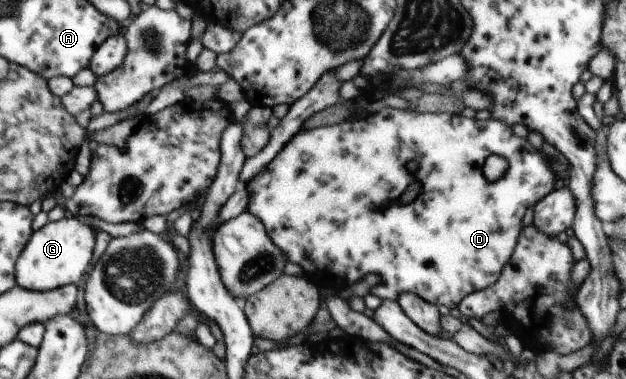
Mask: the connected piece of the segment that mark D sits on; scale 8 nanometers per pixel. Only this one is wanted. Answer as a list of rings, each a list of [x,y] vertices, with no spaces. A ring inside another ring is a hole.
[[[385,107],[376,113],[370,114],[367,118],[358,119],[358,121],[344,120],[338,125],[298,131],[273,160],[258,175],[254,175],[254,179],[246,183],[245,188],[250,194],[247,212],[260,219],[264,224],[268,237],[272,239],[272,243],[284,253],[284,257],[290,263],[300,265],[302,271],[304,271],[304,278],[310,284],[314,284],[319,290],[332,289],[332,291],[339,292],[344,287],[349,287],[362,281],[368,273],[376,273],[376,275],[380,275],[382,283],[372,287],[369,293],[379,297],[381,300],[390,299],[390,301],[397,301],[397,297],[402,291],[410,291],[414,295],[422,297],[428,303],[437,306],[444,305],[444,307],[454,309],[454,307],[458,307],[460,301],[467,295],[488,288],[496,283],[504,269],[504,265],[510,261],[516,243],[518,243],[518,238],[523,228],[522,218],[524,213],[526,213],[526,209],[538,203],[554,190],[556,177],[554,177],[550,166],[549,158],[541,150],[534,149],[527,139],[516,137],[512,128],[500,123],[500,121],[490,118],[487,120],[471,119],[464,117],[461,113],[418,113],[418,111]],[[492,154],[502,155],[508,161],[508,169],[506,169],[502,179],[490,183],[482,175],[482,165],[484,165],[487,156]],[[410,159],[418,159],[418,163],[420,163],[420,171],[416,171],[416,175],[412,175],[406,169],[406,165],[404,165]],[[396,179],[406,179],[406,185],[410,185],[414,179],[418,179],[422,183],[422,193],[416,197],[416,201],[412,201],[408,205],[402,205],[398,201],[398,197],[392,197],[392,187],[396,189],[396,185],[400,185],[400,183],[396,183]]]

